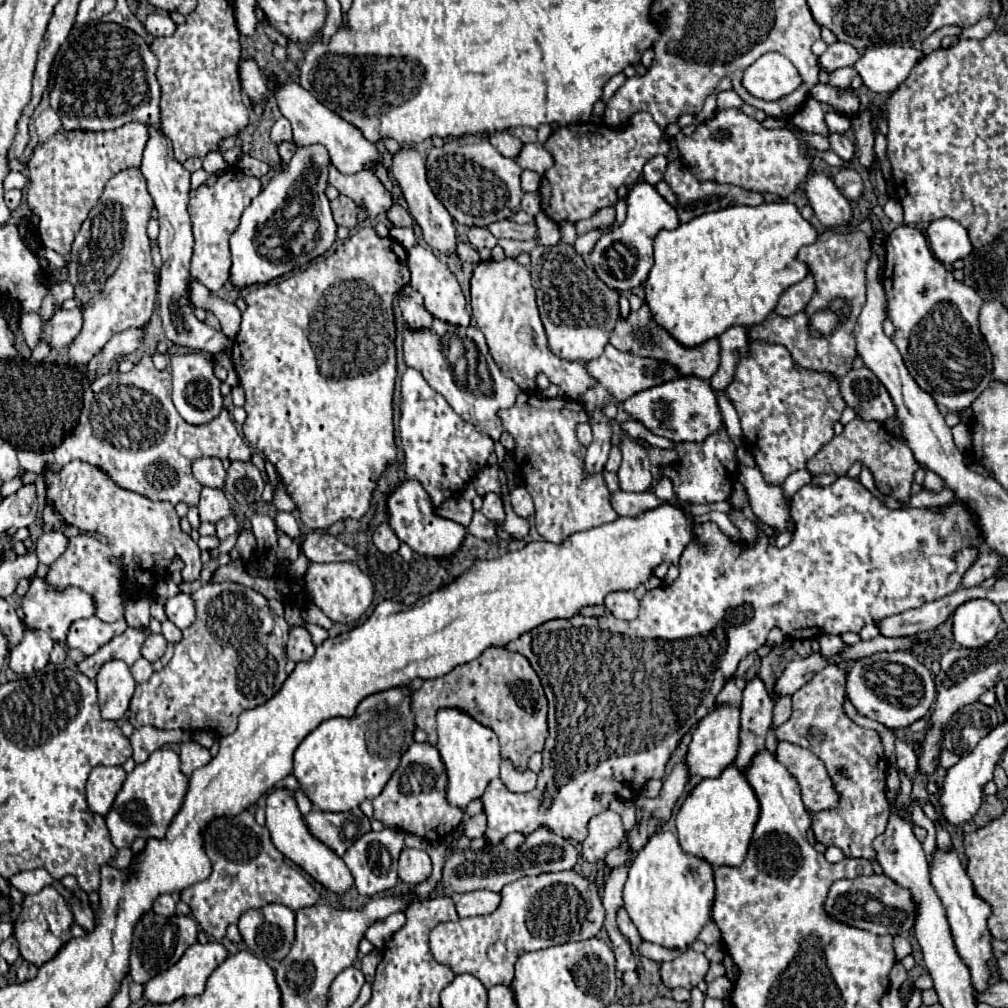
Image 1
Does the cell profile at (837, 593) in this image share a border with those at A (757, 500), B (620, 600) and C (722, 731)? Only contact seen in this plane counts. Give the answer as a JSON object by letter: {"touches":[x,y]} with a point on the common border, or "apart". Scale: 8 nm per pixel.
{"A":{"touches":[792,516]},"B":{"touches":[626,620]},"C":{"touches":[708,713]}}

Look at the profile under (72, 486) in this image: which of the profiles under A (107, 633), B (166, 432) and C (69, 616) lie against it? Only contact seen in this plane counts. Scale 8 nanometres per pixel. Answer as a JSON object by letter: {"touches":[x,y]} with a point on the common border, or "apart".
{"A":{"touches":[107,621]},"B":{"touches":[111,480]},"C":{"touches":[75,586]}}

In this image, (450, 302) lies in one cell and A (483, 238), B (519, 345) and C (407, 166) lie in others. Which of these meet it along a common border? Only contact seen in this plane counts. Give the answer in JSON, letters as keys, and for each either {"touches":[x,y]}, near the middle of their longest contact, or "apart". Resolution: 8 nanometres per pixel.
{"A":"apart","B":{"touches":[470,310]},"C":{"touches":[430,247]}}

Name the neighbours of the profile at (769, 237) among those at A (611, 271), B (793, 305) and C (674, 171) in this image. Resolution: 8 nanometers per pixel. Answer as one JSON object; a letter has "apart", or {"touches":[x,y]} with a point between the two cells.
{"A":{"touches":[653,250]},"B":{"touches":[789,287]},"C":{"touches":[722,209]}}

